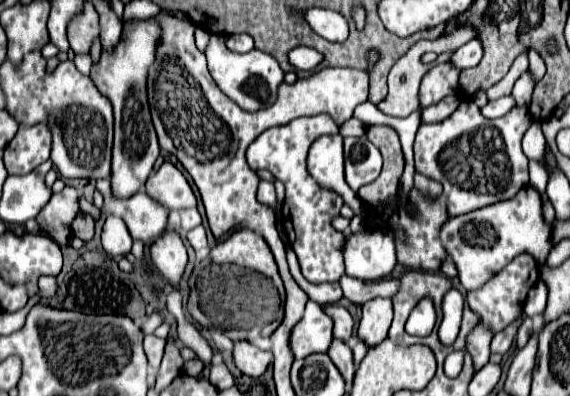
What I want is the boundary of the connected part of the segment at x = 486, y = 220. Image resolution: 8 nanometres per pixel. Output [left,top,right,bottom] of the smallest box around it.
[439,186,551,290]

